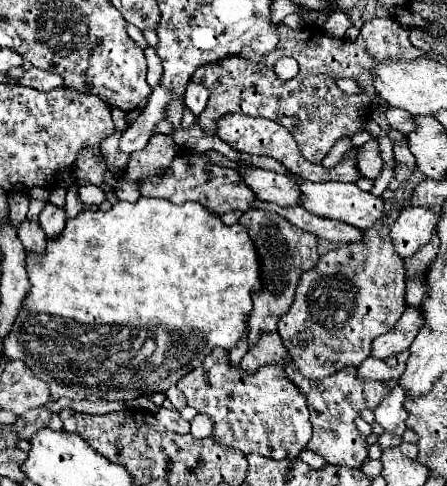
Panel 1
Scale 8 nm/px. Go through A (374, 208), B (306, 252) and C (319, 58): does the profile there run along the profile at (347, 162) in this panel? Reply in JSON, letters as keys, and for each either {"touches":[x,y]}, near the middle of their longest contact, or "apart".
{"A":{"touches":[320,181]},"B":"apart","C":{"touches":[274,122]}}

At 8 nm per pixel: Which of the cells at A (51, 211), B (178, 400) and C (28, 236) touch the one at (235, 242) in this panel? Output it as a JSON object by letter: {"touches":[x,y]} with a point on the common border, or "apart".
{"A":{"touches":[61,232]},"B":{"touches":[169,386]},"C":{"touches":[37,252]}}

